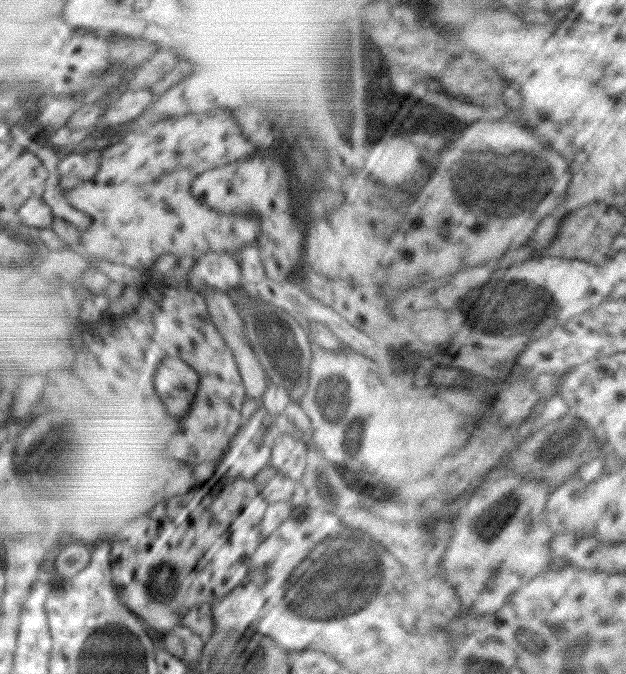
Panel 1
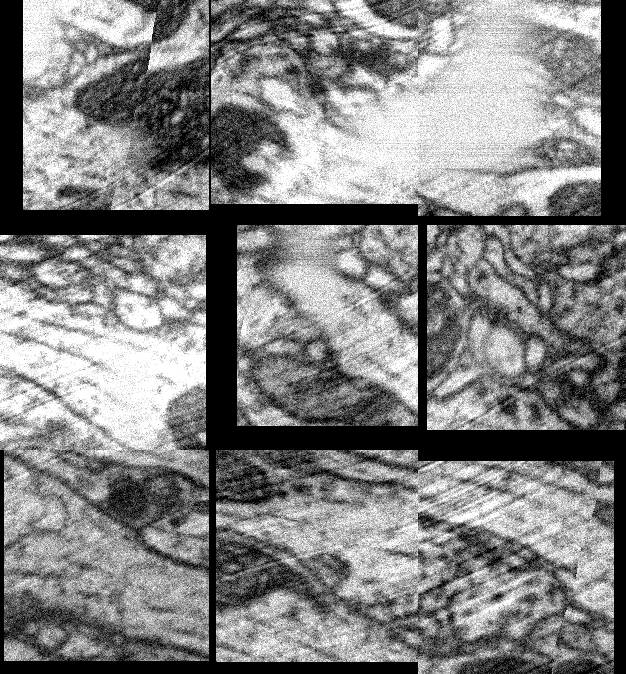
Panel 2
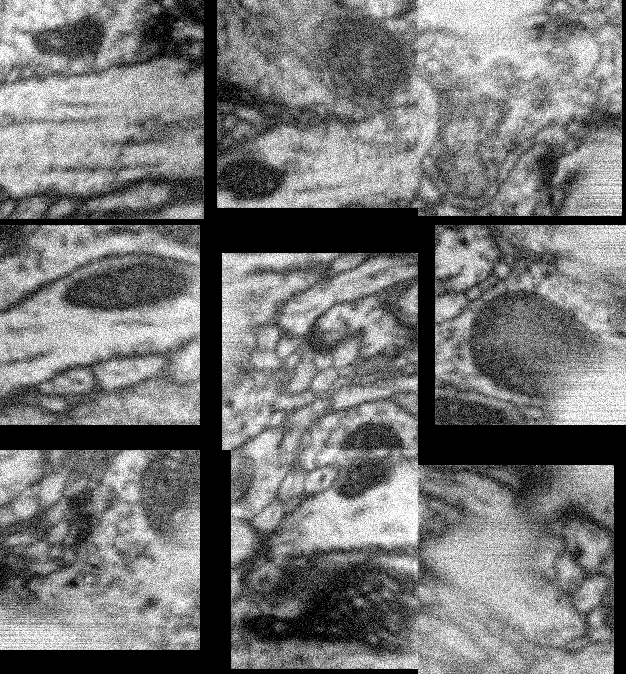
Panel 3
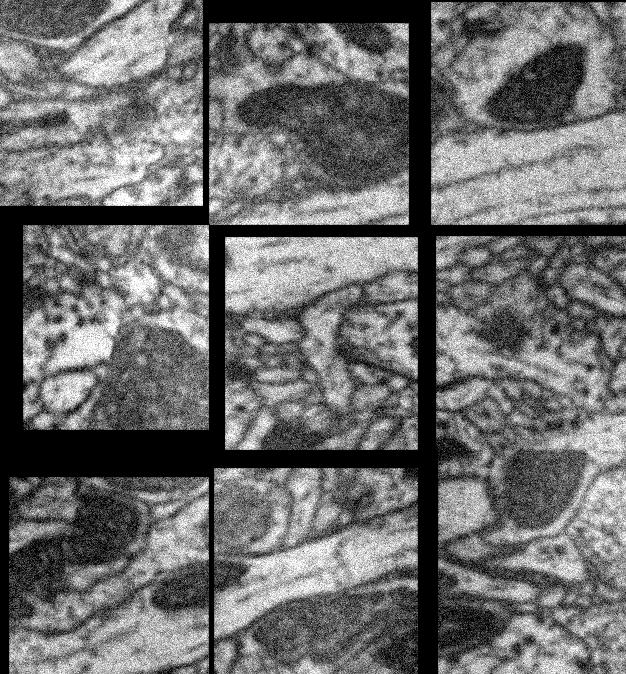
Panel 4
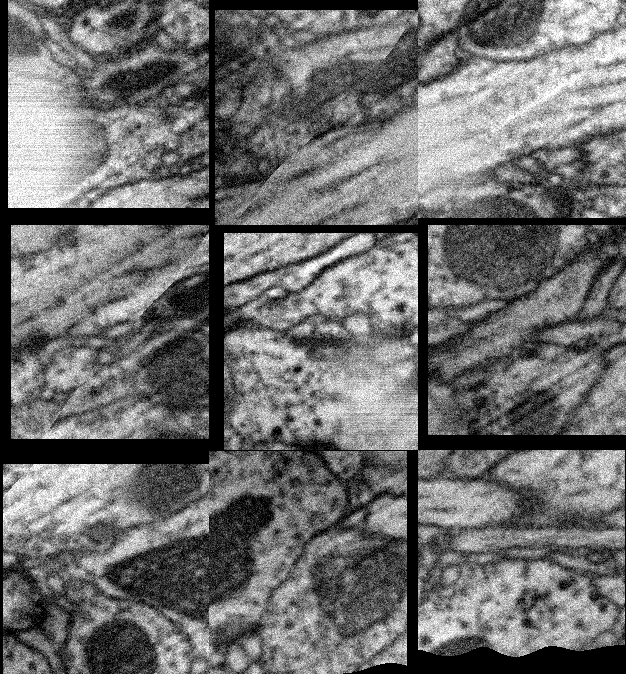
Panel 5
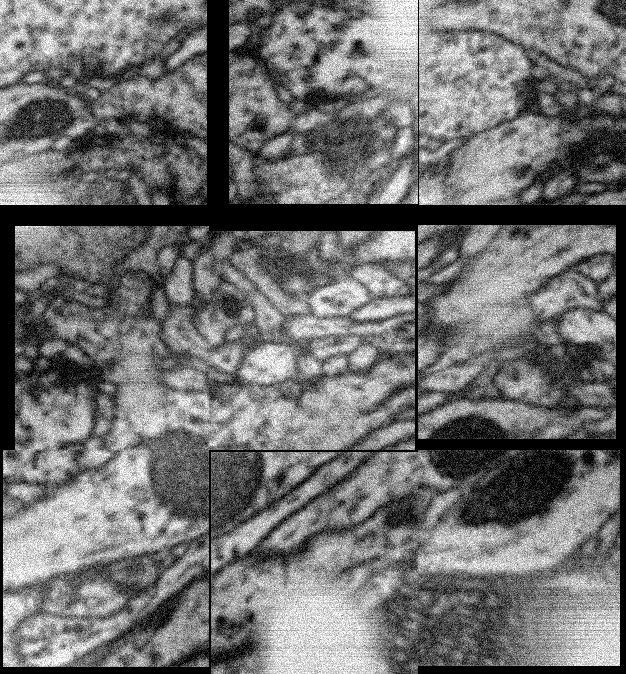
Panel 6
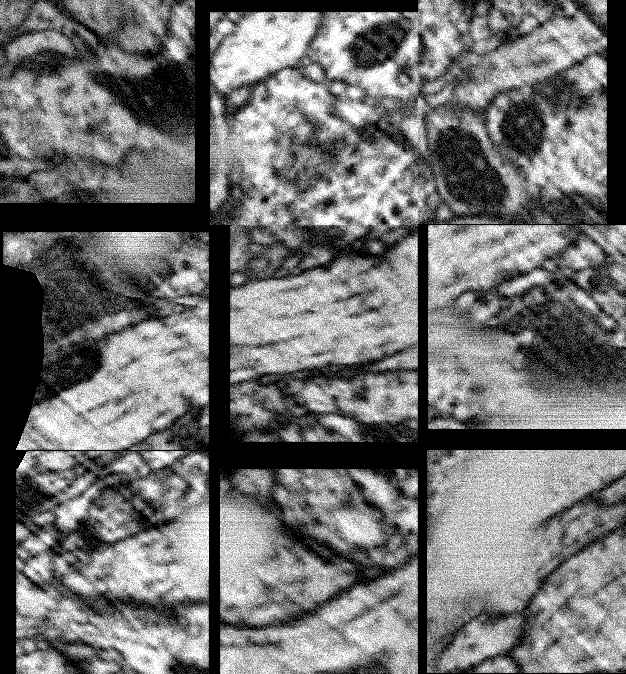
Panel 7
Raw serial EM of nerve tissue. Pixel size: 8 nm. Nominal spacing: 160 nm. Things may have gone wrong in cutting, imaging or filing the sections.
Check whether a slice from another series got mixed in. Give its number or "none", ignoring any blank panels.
1

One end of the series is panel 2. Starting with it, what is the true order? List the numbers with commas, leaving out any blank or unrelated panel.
2, 6, 3, 4, 5, 7

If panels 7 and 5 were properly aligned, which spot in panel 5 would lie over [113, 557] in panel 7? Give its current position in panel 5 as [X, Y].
[43, 469]

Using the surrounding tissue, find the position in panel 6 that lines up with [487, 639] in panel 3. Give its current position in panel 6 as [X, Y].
[567, 365]

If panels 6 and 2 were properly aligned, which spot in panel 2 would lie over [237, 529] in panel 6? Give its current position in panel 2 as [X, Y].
[417, 473]

